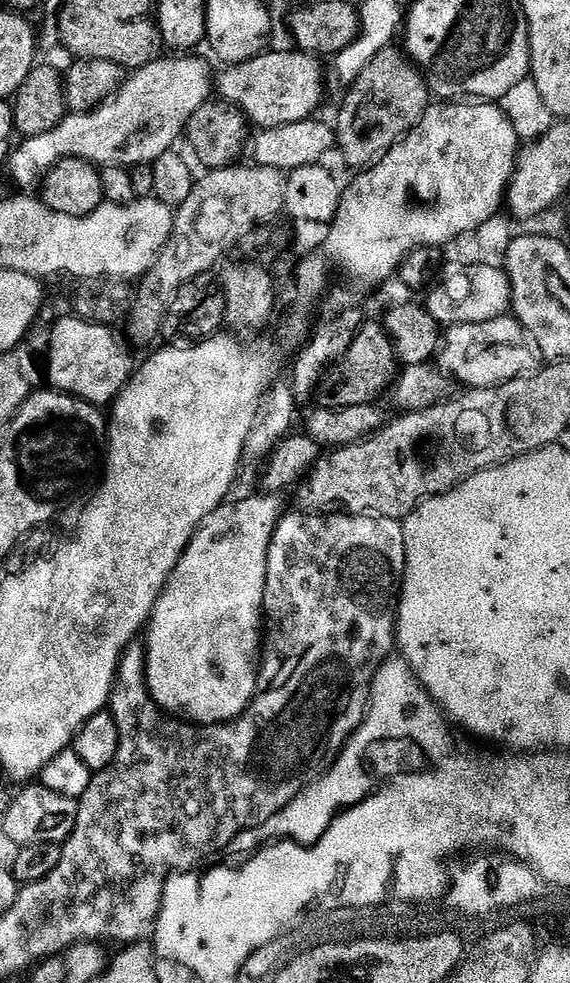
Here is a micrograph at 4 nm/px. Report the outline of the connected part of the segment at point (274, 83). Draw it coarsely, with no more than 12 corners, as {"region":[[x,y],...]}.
{"region":[[261,51],[218,76],[257,129],[313,119],[315,55]]}

